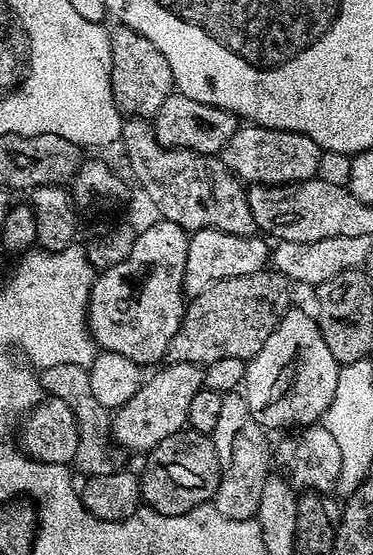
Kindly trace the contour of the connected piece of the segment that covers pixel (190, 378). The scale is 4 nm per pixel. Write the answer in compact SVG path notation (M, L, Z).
M197 363L165 364L163 371L143 382L142 388L112 415L112 439L126 451L142 451L149 453L164 437L172 437L172 433L183 430L187 426L188 405L192 405L192 397L203 390L204 371Z

